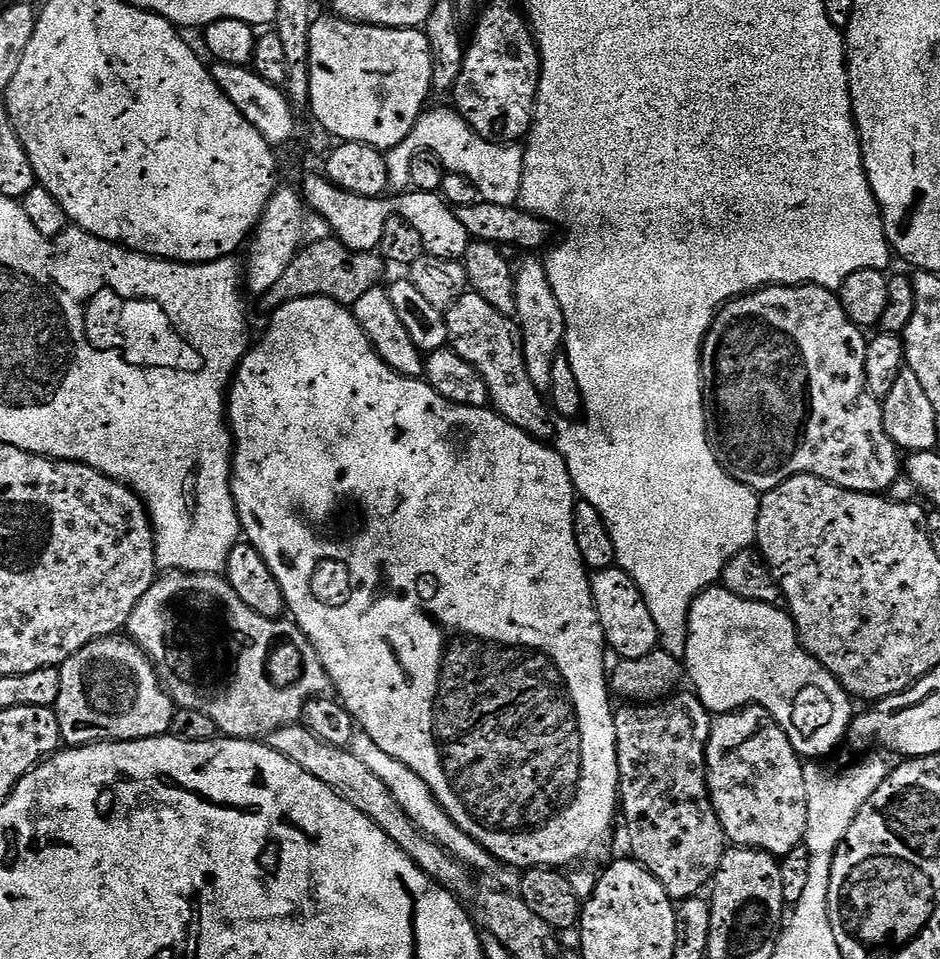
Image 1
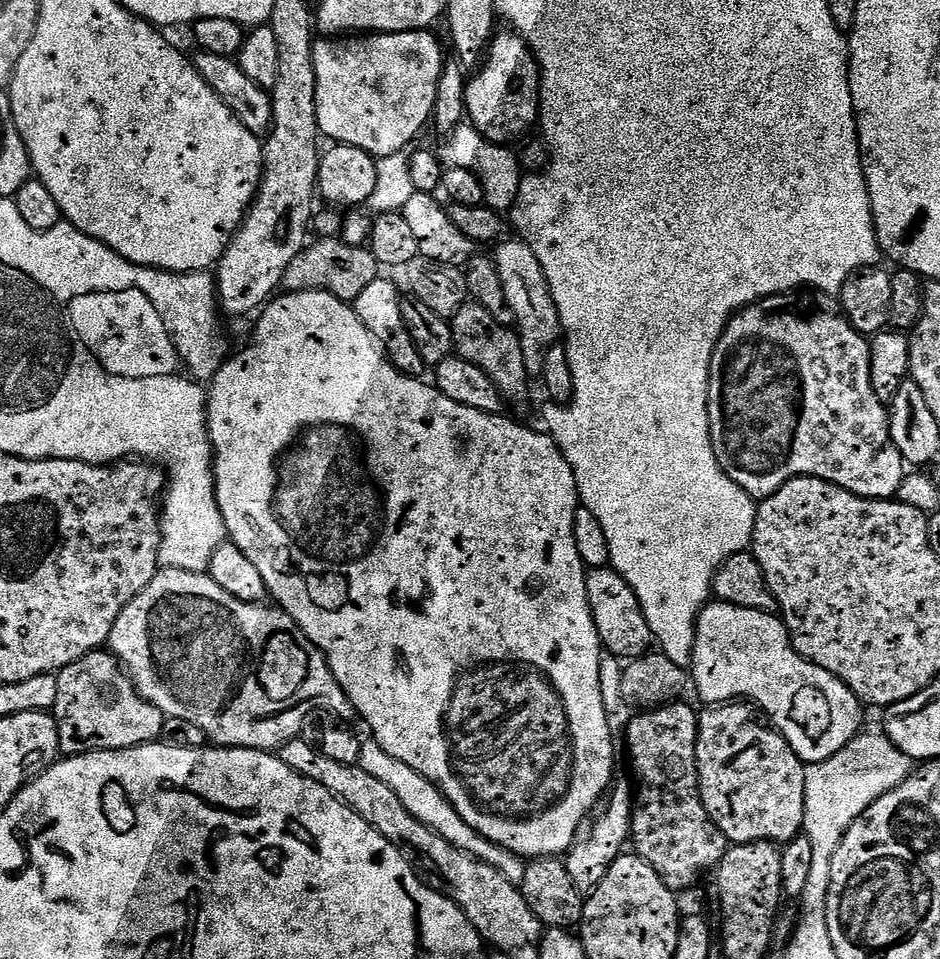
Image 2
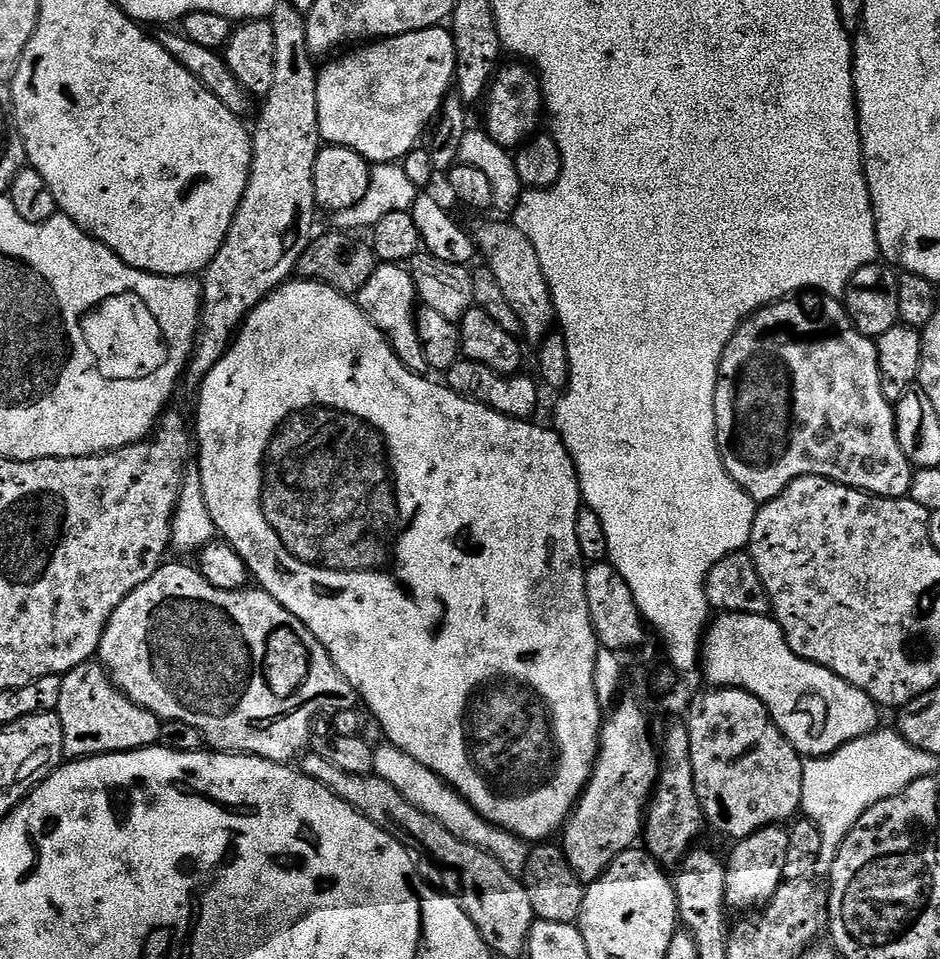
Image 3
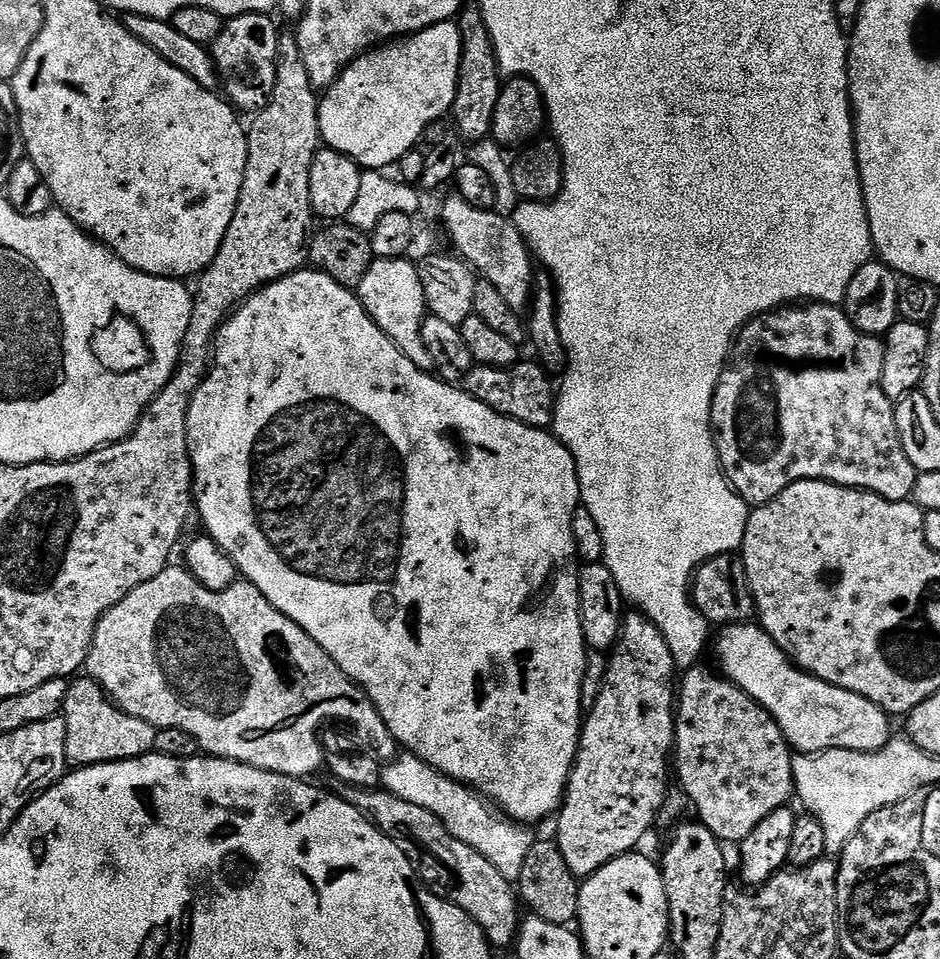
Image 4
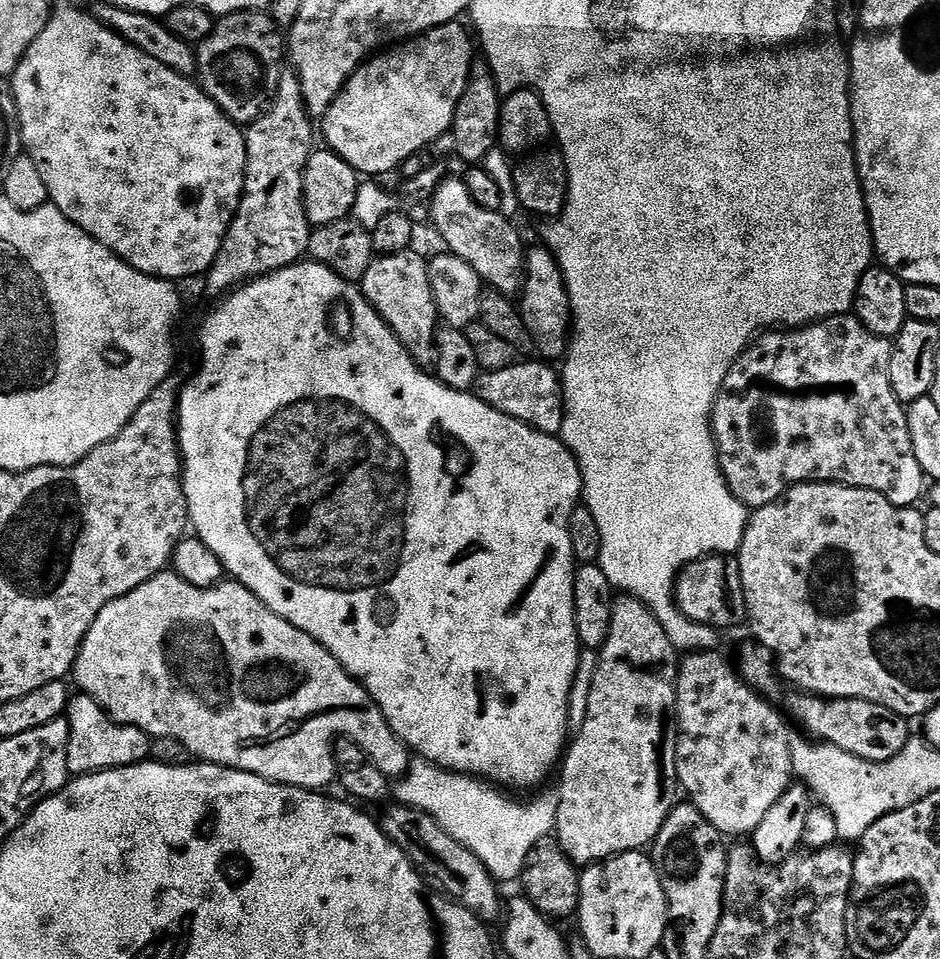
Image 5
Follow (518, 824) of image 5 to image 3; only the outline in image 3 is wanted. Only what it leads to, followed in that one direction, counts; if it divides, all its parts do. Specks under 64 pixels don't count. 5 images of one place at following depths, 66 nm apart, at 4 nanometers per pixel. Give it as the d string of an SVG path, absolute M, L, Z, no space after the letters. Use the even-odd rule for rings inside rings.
M384 742L381 745L381 748L377 747L374 751L372 770L375 775L390 782L390 786L394 786L394 790L398 790L402 794L402 798L406 798L406 802L418 806L418 810L422 810L426 814L430 814L430 818L442 822L442 826L446 826L446 830L450 830L450 834L454 834L454 838L458 838L470 846L481 848L484 852L489 852L494 858L498 858L498 862L502 862L502 866L506 866L510 875L517 878L523 877L530 851L529 845L525 841L511 836L503 828L495 828L483 820L456 793L455 788L448 785L438 774L434 774L434 770L422 766L422 762L418 762L416 758L410 758L408 754L398 750L392 744Z

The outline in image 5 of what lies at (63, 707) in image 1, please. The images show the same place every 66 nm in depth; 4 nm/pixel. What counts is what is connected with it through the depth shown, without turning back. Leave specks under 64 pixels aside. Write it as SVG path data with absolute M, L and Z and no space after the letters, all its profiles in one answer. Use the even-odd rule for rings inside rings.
M76 694L68 701L66 719L70 726L70 742L68 743L68 770L73 777L86 776L89 772L105 772L111 768L125 768L131 764L143 764L149 759L152 740L140 728L131 728L128 724L118 724L94 698Z

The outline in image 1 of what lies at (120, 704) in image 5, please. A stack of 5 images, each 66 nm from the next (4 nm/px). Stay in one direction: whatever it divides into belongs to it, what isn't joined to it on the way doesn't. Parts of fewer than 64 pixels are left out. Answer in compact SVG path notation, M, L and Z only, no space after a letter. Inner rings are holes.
M172 572L171 574L161 575L152 583L150 590L146 590L142 602L138 602L138 606L134 606L126 625L126 632L130 639L148 655L149 660L155 664L156 672L160 675L160 683L167 688L176 707L198 710L202 714L206 714L206 718L210 718L210 722L214 722L217 733L224 738L234 740L267 738L274 730L284 728L288 724L297 723L304 715L304 704L307 700L314 700L317 696L325 695L330 688L328 675L322 666L322 658L316 653L314 646L308 641L301 628L288 618L278 620L262 618L262 614L250 610L250 606L246 606L246 602L242 602L242 598L238 598L238 594L234 594L234 590L229 586L227 579L216 574Z

